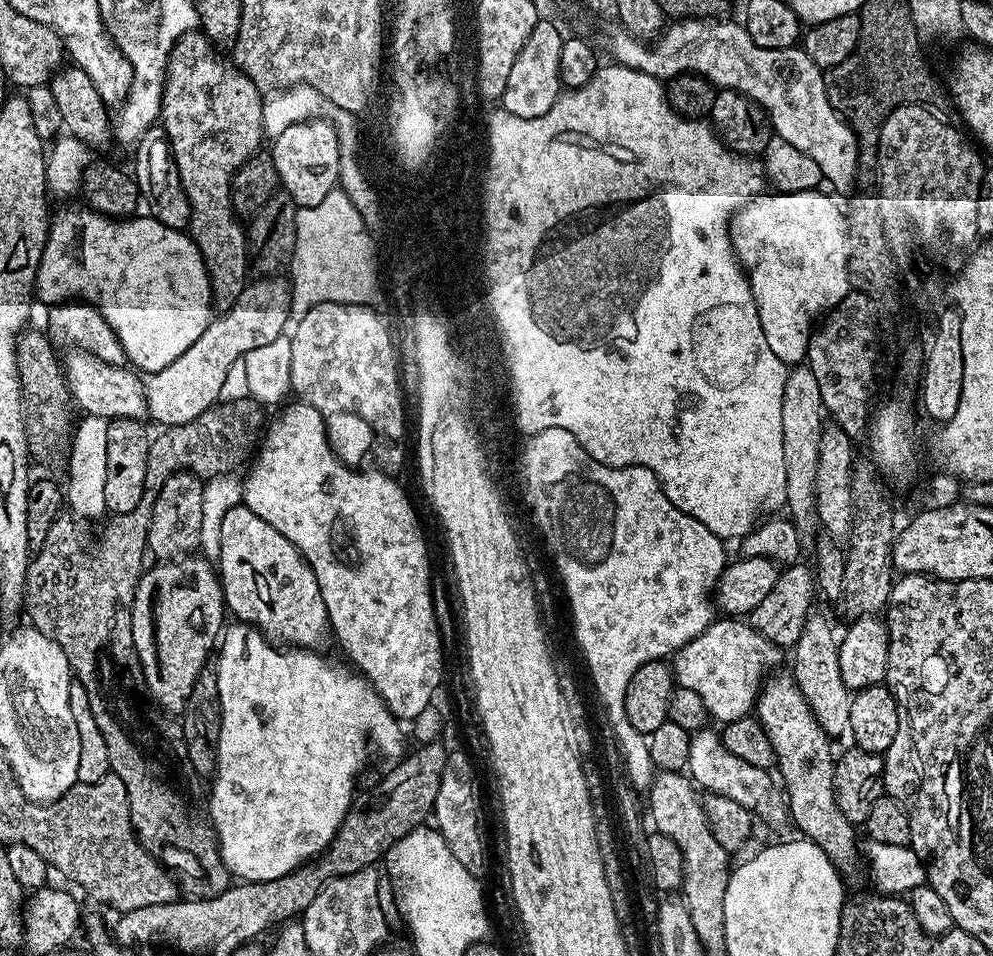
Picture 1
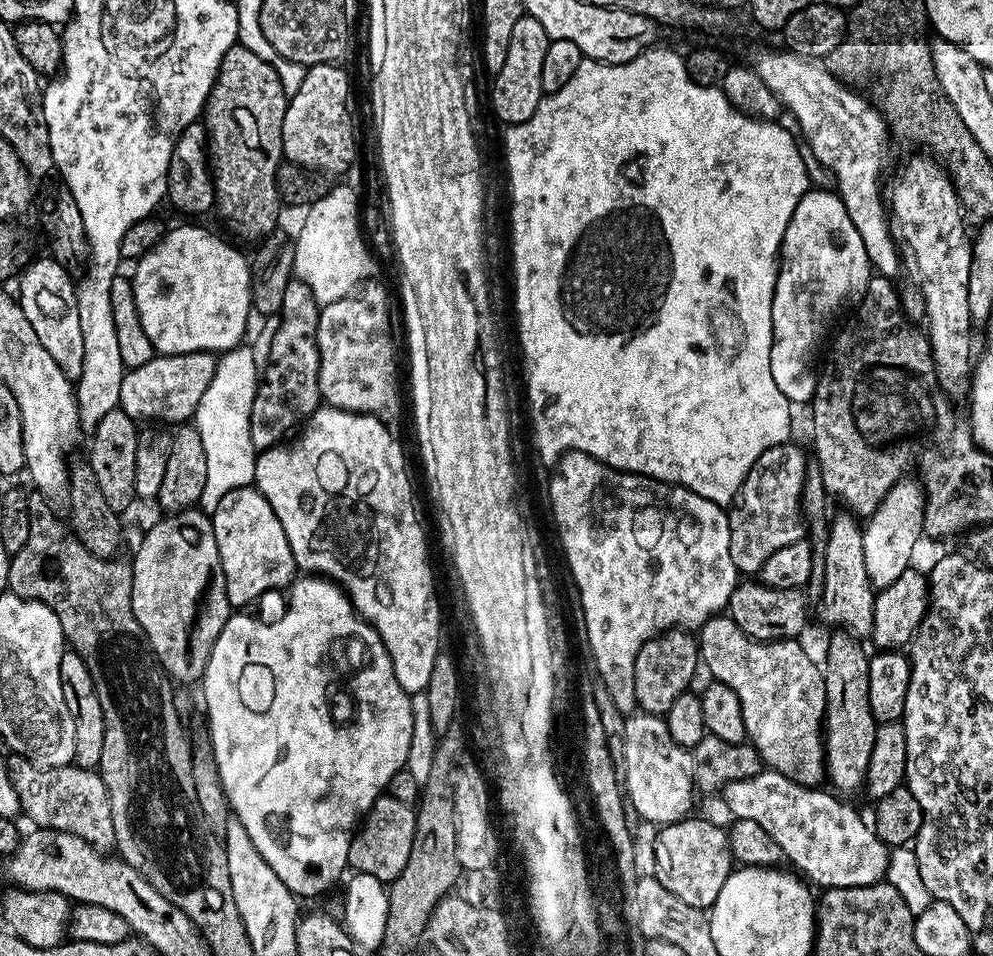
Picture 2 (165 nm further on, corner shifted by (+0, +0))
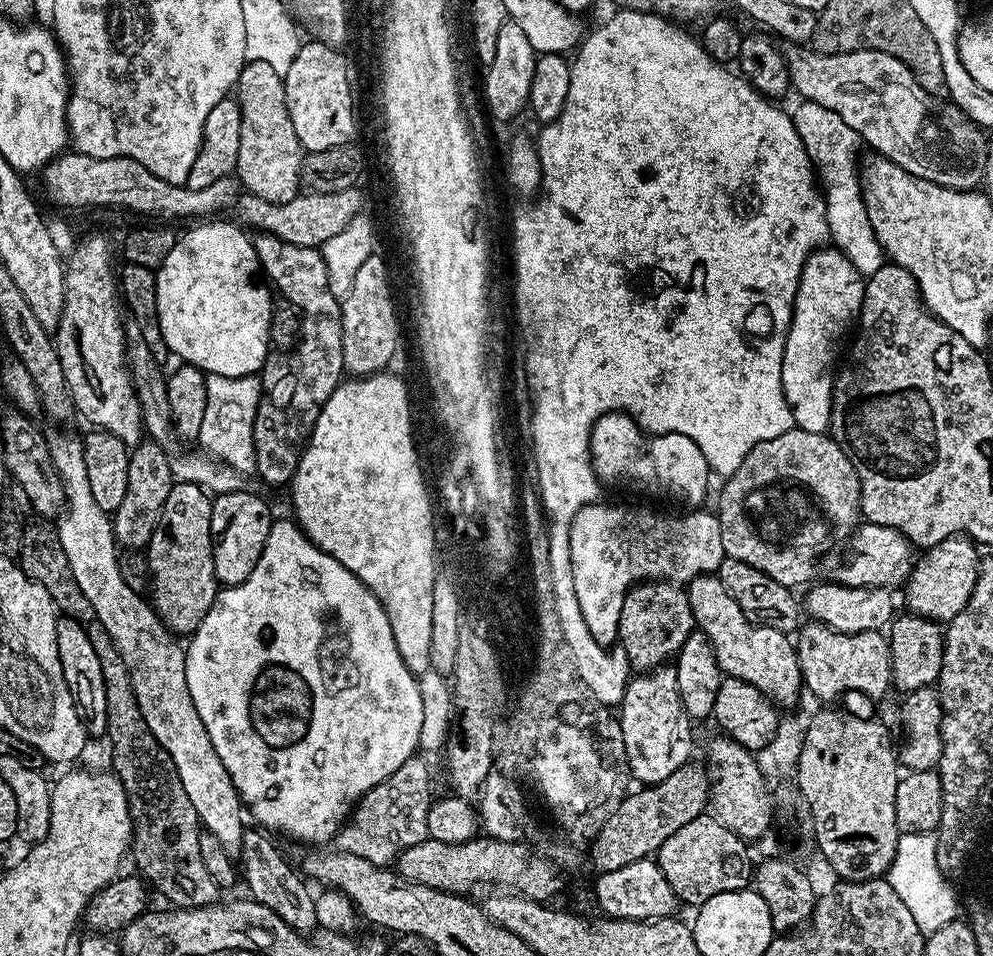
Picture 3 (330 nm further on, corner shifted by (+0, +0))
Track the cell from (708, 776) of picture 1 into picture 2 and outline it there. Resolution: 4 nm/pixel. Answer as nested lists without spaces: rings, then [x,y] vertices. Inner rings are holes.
[[[763,772],[758,774],[754,778],[742,779],[742,781],[728,782],[722,789],[722,795],[724,795],[724,802],[727,808],[732,812],[732,816],[735,819],[746,820],[752,822],[758,822],[758,826],[762,827],[762,830],[765,830],[766,834],[769,834],[770,838],[774,842],[778,843],[780,849],[783,850],[784,856],[787,858],[787,861],[791,862],[802,871],[805,872],[803,875],[813,884],[818,884],[820,888],[853,888],[854,886],[866,886],[874,885],[881,883],[885,877],[887,868],[889,866],[890,860],[890,848],[889,845],[884,844],[880,838],[878,838],[875,829],[868,823],[864,822],[863,818],[848,804],[840,802],[840,799],[835,793],[829,792],[820,792],[824,791],[818,788],[804,788],[801,784],[794,783],[785,775],[780,772]]]

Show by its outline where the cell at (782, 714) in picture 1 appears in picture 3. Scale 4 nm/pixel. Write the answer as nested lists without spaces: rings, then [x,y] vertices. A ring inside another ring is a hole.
[[[719,575],[695,576],[692,581],[688,582],[686,591],[692,617],[696,619],[696,628],[702,634],[706,634],[706,638],[712,643],[714,658],[718,662],[721,673],[724,676],[738,678],[742,682],[750,682],[750,686],[762,690],[765,698],[772,701],[773,704],[781,709],[788,707],[791,709],[799,701],[801,689],[804,688],[804,675],[800,669],[800,659],[796,653],[795,643],[790,639],[789,633],[751,624],[746,618],[746,614],[742,614],[738,602],[734,602],[734,598],[730,598],[730,590],[726,590],[726,586],[722,586]]]

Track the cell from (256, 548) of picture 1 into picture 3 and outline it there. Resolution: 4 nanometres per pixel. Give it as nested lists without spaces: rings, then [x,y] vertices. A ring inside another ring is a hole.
[[[237,490],[213,499],[210,518],[212,553],[216,578],[221,585],[241,584],[250,578],[250,570],[254,570],[254,566],[258,566],[258,558],[262,558],[266,534],[270,534],[273,519],[274,513],[268,509],[267,502],[252,492]]]

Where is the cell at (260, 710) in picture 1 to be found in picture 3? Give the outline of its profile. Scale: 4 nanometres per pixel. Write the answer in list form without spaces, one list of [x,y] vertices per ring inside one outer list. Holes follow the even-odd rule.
[[[273,519],[270,534],[266,534],[266,546],[262,550],[262,558],[258,558],[258,566],[254,566],[254,570],[250,570],[250,578],[246,578],[246,582],[241,584],[224,586],[217,591],[214,606],[210,606],[206,618],[202,618],[198,630],[192,633],[186,644],[184,654],[186,686],[190,686],[190,698],[194,698],[194,710],[198,710],[198,718],[202,718],[202,726],[206,726],[206,734],[210,734],[210,742],[214,742],[214,750],[218,750],[218,758],[222,758],[222,766],[226,766],[236,787],[236,793],[240,796],[241,805],[250,813],[251,819],[253,816],[261,824],[257,825],[269,833],[289,832],[294,839],[301,840],[304,844],[312,844],[308,846],[324,846],[320,844],[326,843],[327,840],[329,843],[336,836],[345,821],[349,819],[350,813],[356,808],[357,801],[361,800],[372,787],[376,787],[384,779],[390,778],[404,762],[417,755],[422,734],[422,696],[418,694],[417,677],[413,676],[412,671],[406,666],[406,662],[402,662],[402,654],[398,654],[398,646],[394,646],[394,630],[390,630],[390,618],[386,618],[386,610],[380,605],[376,595],[357,576],[350,574],[350,570],[346,570],[346,566],[342,566],[342,562],[338,562],[333,556],[326,554],[320,547],[312,543],[299,524],[291,519],[288,520]]]

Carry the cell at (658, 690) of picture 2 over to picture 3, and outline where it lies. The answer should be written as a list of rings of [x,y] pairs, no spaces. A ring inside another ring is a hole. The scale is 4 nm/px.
[[[649,580],[635,584],[622,602],[622,614],[618,618],[619,647],[628,660],[633,673],[643,674],[667,665],[680,653],[682,642],[690,638],[696,628],[696,619],[692,617],[688,593],[681,585],[666,580]]]

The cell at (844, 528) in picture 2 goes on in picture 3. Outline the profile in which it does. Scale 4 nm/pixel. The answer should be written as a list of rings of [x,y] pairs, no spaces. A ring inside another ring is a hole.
[[[808,622],[799,629],[794,643],[804,675],[804,688],[812,691],[820,702],[836,700],[843,692],[884,696],[888,688],[893,687],[892,655],[883,631],[846,634],[835,632],[825,624]]]

